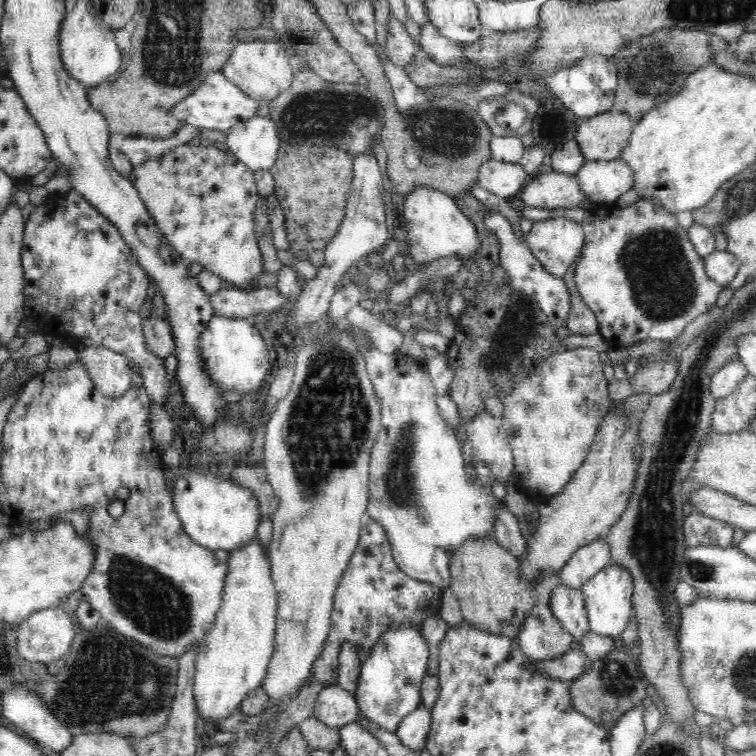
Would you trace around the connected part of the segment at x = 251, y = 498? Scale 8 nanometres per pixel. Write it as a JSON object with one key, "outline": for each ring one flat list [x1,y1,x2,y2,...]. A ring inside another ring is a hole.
{"outline":[[190,474,182,478,177,476,172,502,184,531,192,541,203,547,230,552,257,540,258,522,262,518,258,499,250,489,242,485,202,474]]}

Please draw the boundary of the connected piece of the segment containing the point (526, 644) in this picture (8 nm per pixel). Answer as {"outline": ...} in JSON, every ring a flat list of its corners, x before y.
{"outline":[[539,601,513,640,534,662,556,659,575,644,575,638,564,630,549,605]]}

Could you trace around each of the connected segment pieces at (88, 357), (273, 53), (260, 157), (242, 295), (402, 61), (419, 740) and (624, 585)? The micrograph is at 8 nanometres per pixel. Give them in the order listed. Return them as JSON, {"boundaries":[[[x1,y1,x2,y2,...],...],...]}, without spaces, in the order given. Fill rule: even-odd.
{"boundaries":[[[88,345,77,349,77,356,100,394,116,398,133,386,132,368,122,353]],[[264,39,236,42,222,71,228,80,236,83,248,96,266,100,276,98,288,90,295,75,294,65,285,49,276,41]],[[268,115,243,120,229,128,226,135,230,151,254,172,269,170,283,146]],[[230,286,227,289,220,289,214,294,208,293,208,299,214,307,215,316,224,316,225,318,249,318,252,319,261,312,270,312,278,308,285,307,288,304,288,296,282,295,275,287,258,287,251,290,242,289,236,286]],[[390,19,387,31,385,48,394,64,404,67,412,62,416,54,421,53,421,46,412,39,401,21]],[[419,707,402,719,396,732,402,745,417,752,426,747,431,730,430,712,430,708]],[[614,562,587,580,581,591,586,603,589,631,614,638,621,635,633,615,632,590,632,573]]]}

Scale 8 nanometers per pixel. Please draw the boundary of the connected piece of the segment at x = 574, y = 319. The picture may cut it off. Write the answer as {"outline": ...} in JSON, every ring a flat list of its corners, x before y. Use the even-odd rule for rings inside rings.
{"outline":[[577,263,568,269,563,276,564,281,566,281,566,287,568,287,568,293,570,293,570,312,565,326,574,334,588,336,588,334,594,334,599,331,599,323,594,312,590,310,590,307,586,305,580,293,578,293,575,278,572,276,574,274,574,266,577,266]]}

